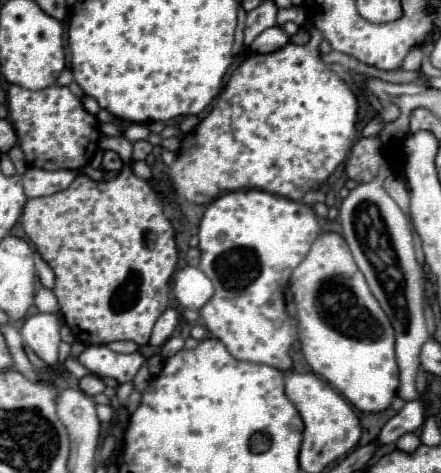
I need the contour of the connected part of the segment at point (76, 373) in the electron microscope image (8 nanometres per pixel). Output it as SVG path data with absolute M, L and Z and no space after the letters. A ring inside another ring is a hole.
M69 357L69 359L67 359L65 367L67 367L67 371L69 371L73 377L77 377L77 379L81 379L81 377L85 377L85 375L91 375L91 371L89 371L89 369L85 369L81 363L77 363L73 357Z

